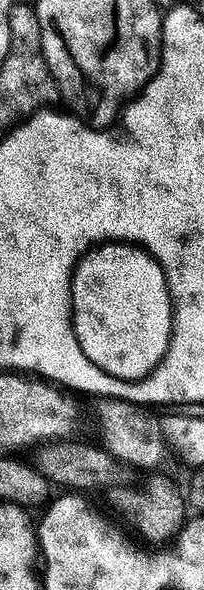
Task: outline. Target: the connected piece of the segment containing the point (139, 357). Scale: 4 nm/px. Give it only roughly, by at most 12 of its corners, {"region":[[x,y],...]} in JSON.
{"region":[[140,239],[76,251],[76,340],[136,387],[164,367],[176,295]]}

